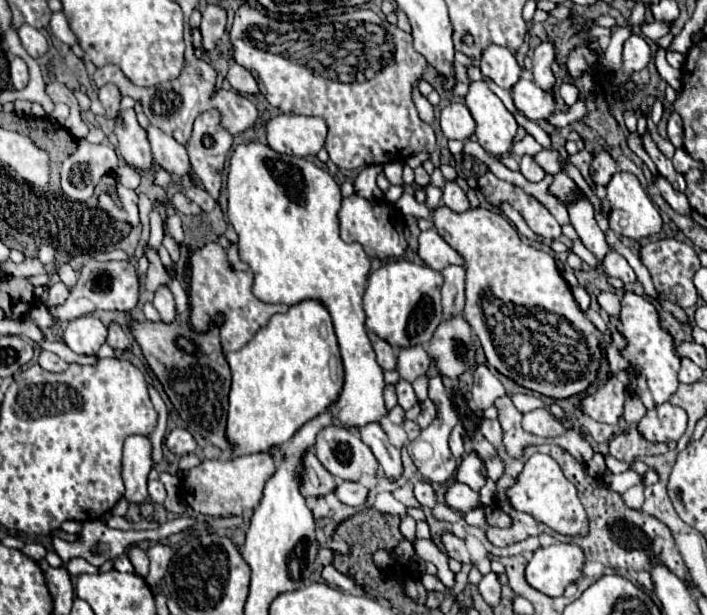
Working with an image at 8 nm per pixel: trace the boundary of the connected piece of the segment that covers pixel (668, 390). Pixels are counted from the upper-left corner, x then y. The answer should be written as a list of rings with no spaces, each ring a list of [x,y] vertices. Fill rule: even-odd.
[[[624,293],[622,299],[622,311],[620,319],[610,319],[610,323],[624,333],[628,339],[628,347],[624,351],[624,357],[628,357],[634,363],[634,369],[628,369],[632,377],[632,391],[638,389],[638,399],[644,403],[646,409],[654,409],[670,399],[670,395],[678,389],[678,371],[680,371],[680,359],[674,353],[674,341],[672,337],[662,329],[658,311],[654,303],[646,297]]]

